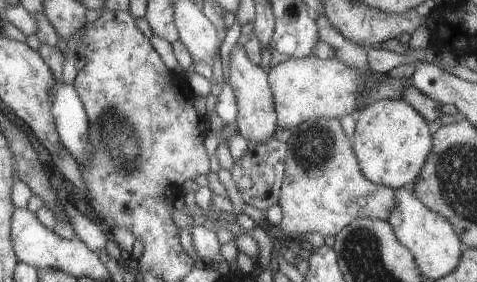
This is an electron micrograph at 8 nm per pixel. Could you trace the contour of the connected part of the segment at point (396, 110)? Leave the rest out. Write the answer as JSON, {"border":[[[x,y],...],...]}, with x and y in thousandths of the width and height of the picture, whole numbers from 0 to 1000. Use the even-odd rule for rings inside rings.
{"border":[[[792,351],[759,379],[736,429],[738,518],[744,557],[753,560],[753,592],[761,621],[790,656],[820,663],[824,674],[860,656],[878,624],[889,560],[901,539],[901,475],[897,447],[885,426],[887,408],[864,372],[839,351]]]}

